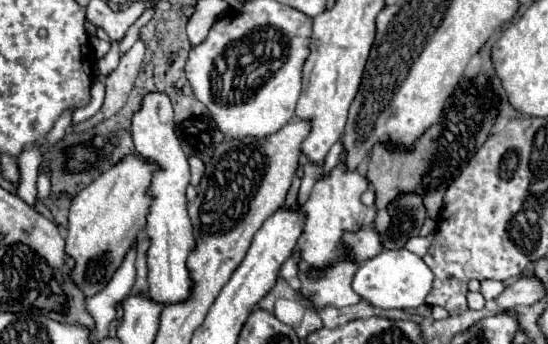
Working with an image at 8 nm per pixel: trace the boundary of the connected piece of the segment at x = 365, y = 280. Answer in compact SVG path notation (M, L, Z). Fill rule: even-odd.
M407 248L399 250L381 250L375 258L367 260L353 278L353 290L367 302L377 308L419 308L425 304L425 298L433 284L433 272L423 262L421 256L409 252Z

